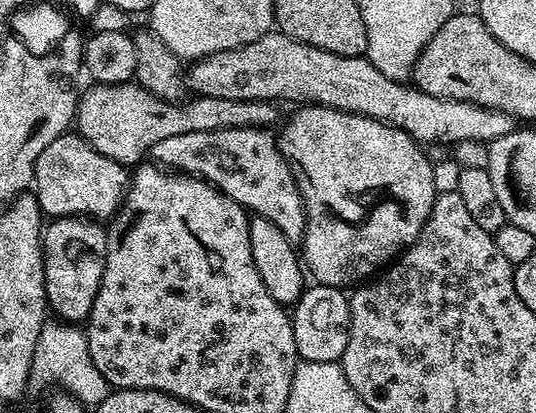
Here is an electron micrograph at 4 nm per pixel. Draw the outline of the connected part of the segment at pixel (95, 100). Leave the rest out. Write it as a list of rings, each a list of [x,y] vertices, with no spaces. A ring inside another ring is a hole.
[[[93,82],[88,86],[90,88],[86,92],[84,89],[77,101],[76,131],[90,146],[99,150],[99,154],[126,166],[144,161],[151,146],[155,146],[155,142],[163,142],[163,138],[175,138],[175,134],[238,126],[269,130],[274,127],[272,124],[277,120],[278,105],[267,100],[232,100],[197,96],[190,108],[181,108],[185,106],[178,106],[172,100],[159,98],[136,82],[128,84]]]

